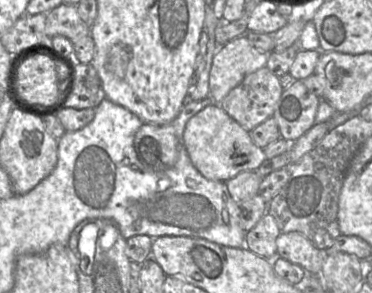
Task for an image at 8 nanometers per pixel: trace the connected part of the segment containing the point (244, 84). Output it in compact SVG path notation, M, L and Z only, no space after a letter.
M265 66L246 76L220 106L246 131L251 132L273 117L283 91L280 78Z

